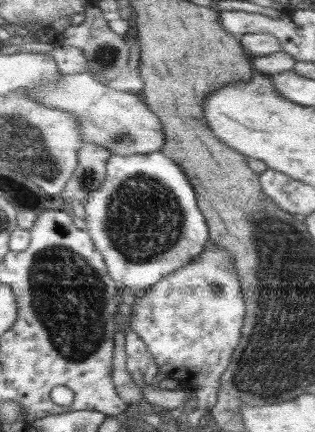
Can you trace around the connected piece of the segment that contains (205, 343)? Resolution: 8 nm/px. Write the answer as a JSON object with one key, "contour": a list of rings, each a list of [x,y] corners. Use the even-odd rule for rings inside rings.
{"contour":[[[212,242],[206,245],[204,251],[190,265],[176,268],[172,274],[164,276],[160,282],[154,284],[144,296],[136,296],[132,304],[133,317],[129,326],[130,331],[138,333],[146,343],[148,351],[158,365],[158,372],[164,373],[165,378],[178,380],[184,389],[196,390],[196,408],[204,411],[211,409],[217,400],[220,377],[226,371],[232,353],[238,346],[245,317],[242,288],[230,256]]]}

